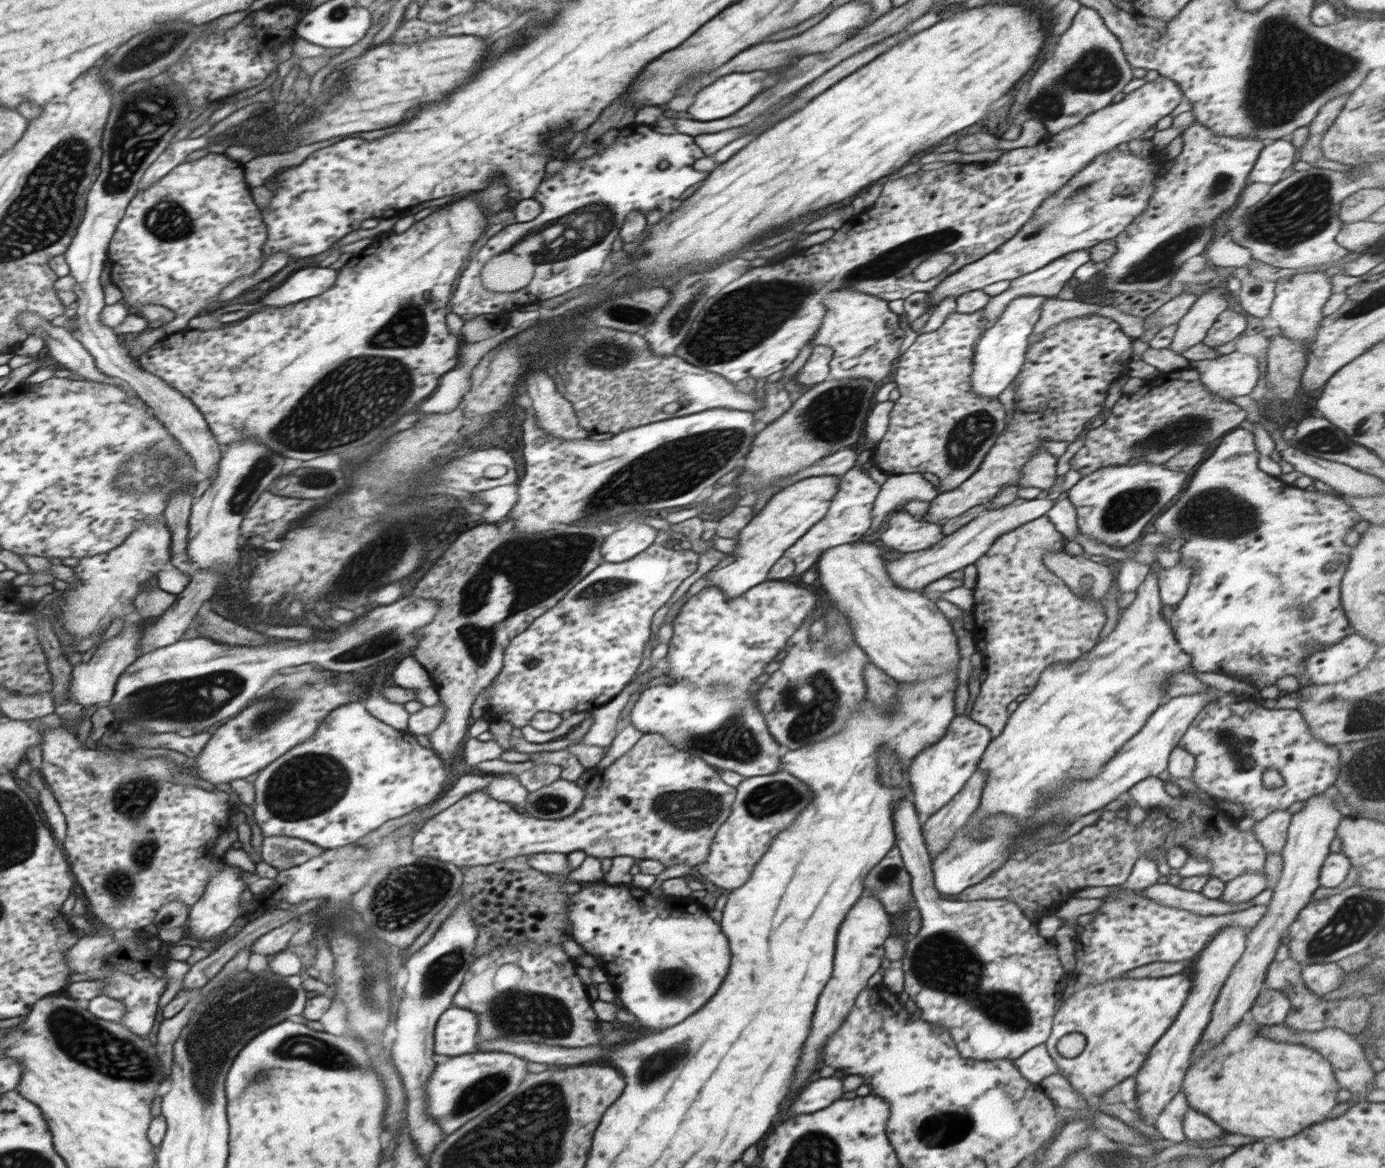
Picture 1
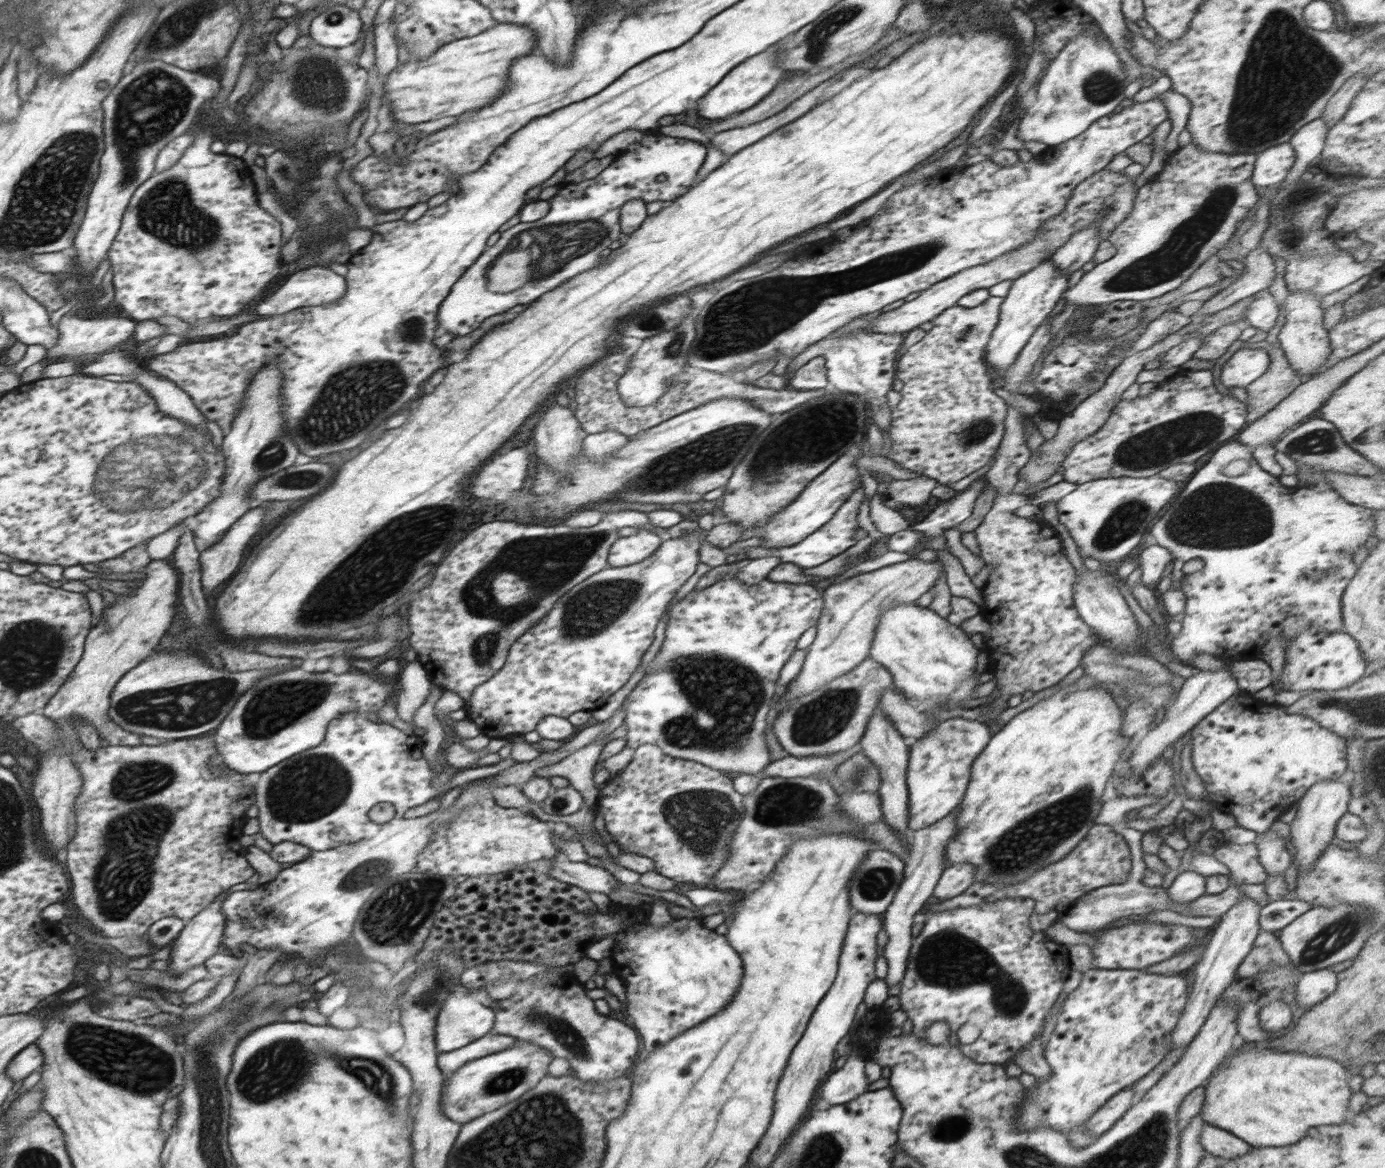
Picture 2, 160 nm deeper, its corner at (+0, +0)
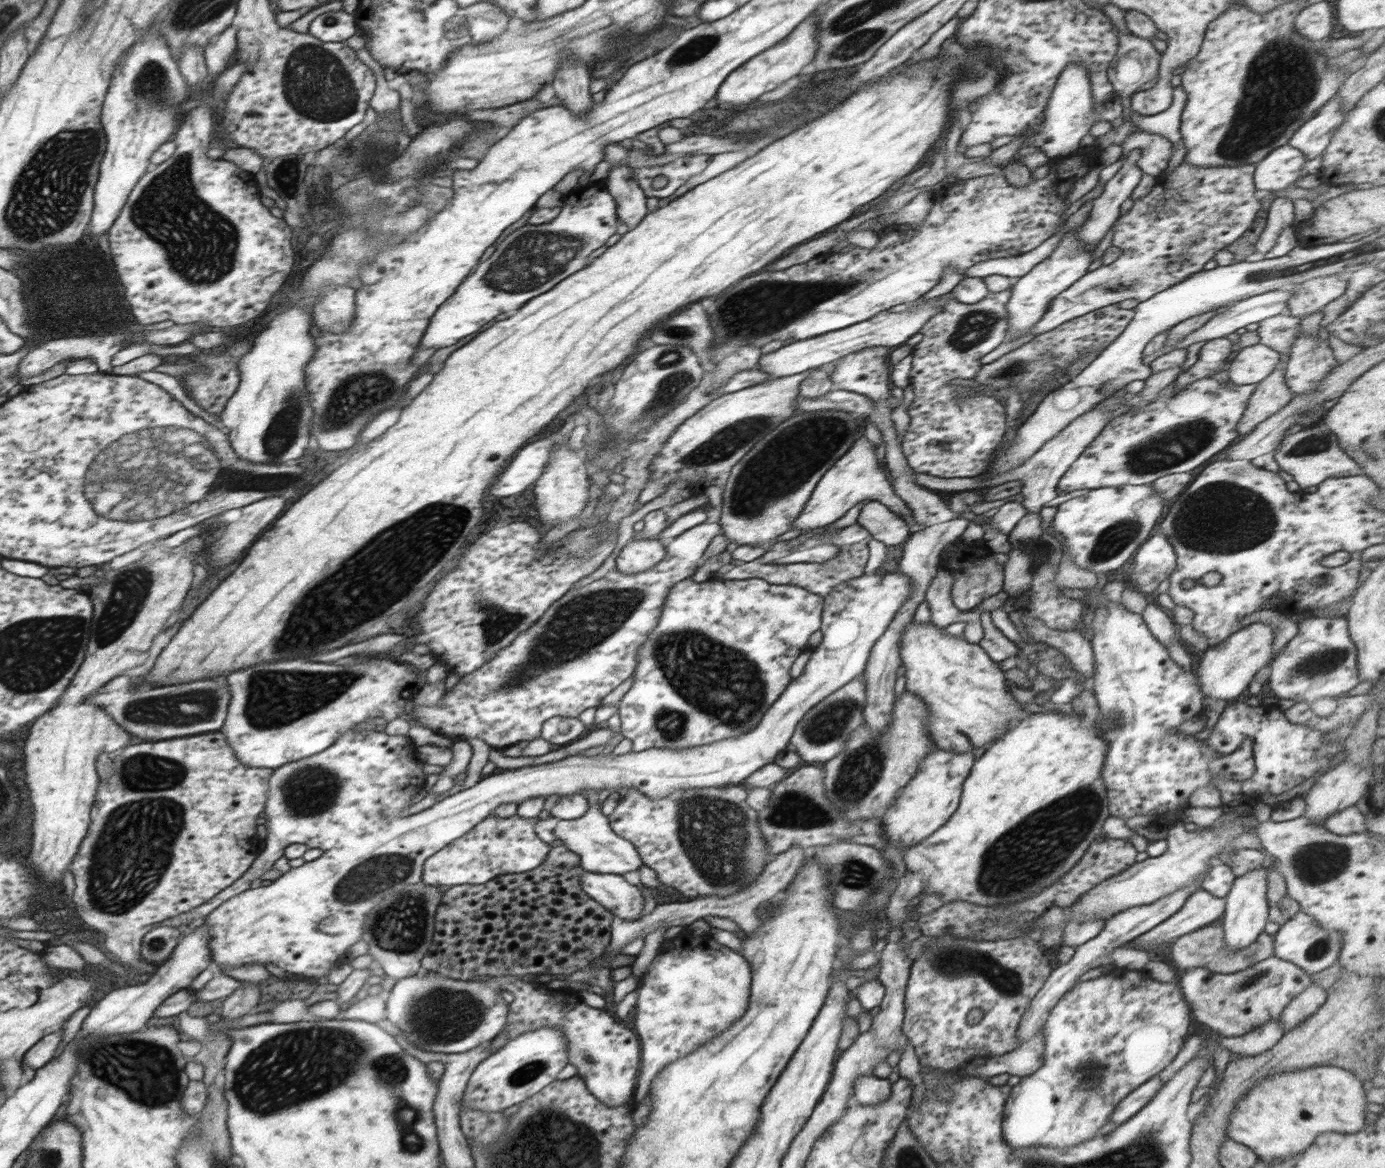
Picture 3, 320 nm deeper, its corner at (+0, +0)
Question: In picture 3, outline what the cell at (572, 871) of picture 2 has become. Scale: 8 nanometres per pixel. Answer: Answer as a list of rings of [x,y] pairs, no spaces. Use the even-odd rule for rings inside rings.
[[[585,871],[580,880],[583,891],[618,918],[635,921],[642,914],[644,893],[622,875]]]

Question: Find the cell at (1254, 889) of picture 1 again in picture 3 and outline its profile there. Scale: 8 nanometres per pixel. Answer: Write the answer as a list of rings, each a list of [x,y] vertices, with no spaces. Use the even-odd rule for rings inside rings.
[[[1202,888],[1196,889],[1176,914],[1164,919],[1152,930],[1138,935],[1126,946],[1144,950],[1162,946],[1166,942],[1174,942],[1176,938],[1190,934],[1221,918],[1225,904],[1225,898],[1210,894]]]

